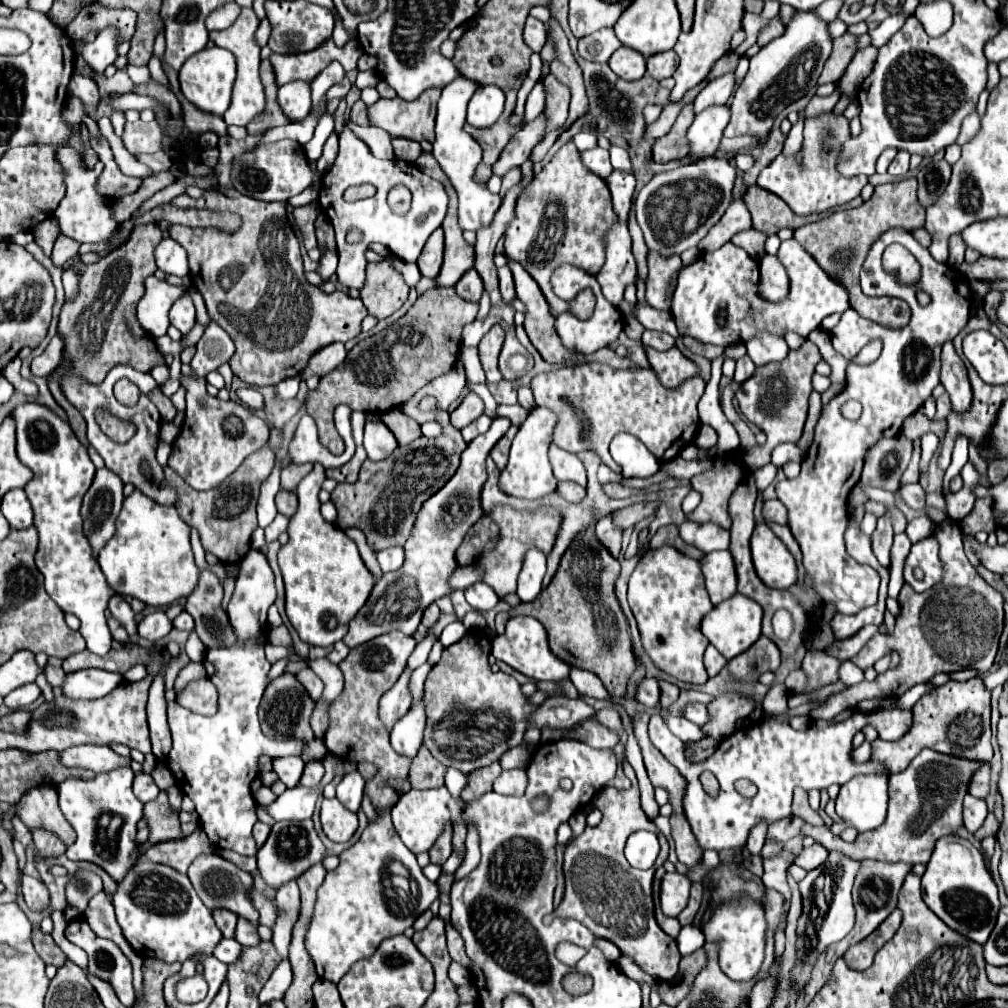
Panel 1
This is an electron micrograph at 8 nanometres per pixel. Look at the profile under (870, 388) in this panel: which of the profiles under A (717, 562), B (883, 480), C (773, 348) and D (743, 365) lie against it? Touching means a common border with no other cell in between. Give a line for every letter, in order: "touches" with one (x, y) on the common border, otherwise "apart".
A: apart
B: touches (870, 448)
C: apart
D: apart

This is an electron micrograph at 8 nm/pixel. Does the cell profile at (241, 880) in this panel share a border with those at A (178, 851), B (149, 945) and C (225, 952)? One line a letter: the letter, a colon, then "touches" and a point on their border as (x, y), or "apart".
A: touches (197, 857)
B: touches (197, 893)
C: apart

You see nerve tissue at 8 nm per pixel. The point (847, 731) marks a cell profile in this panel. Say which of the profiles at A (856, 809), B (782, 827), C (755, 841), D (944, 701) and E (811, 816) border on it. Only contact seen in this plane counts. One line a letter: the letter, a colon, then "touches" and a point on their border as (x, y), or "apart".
A: touches (863, 773)
B: touches (779, 820)
C: touches (752, 828)
D: touches (901, 735)
E: touches (792, 797)

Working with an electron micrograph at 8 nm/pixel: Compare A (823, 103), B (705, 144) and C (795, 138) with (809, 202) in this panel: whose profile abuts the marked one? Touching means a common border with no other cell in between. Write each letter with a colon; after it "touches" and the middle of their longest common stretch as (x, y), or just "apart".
A: touches (819, 115)
B: apart
C: touches (802, 135)

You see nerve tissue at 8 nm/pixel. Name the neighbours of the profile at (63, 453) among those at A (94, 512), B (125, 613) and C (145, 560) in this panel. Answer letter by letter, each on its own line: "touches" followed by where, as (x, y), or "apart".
A: touches (82, 520)
B: touches (108, 600)
C: touches (104, 576)

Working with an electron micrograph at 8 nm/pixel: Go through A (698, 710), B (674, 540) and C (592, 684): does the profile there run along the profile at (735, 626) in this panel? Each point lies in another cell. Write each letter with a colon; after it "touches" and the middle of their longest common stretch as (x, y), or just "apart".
A: apart
B: apart
C: apart

